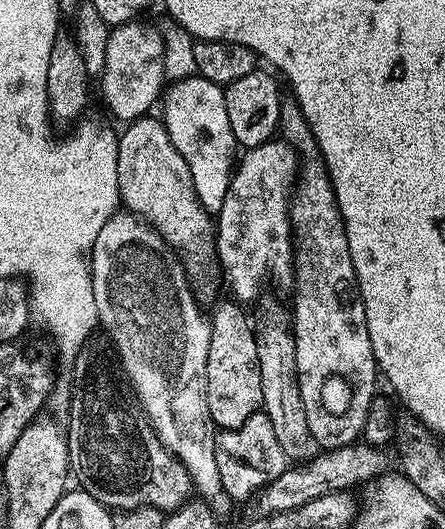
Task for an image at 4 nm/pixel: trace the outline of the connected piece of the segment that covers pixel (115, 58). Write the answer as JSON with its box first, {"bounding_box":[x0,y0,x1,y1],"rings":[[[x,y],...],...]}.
{"bounding_box":[100,20,166,124],"rings":[[[131,20],[111,29],[107,51],[104,52],[104,68],[100,75],[102,96],[106,106],[122,121],[129,124],[136,118],[151,113],[150,105],[159,101],[164,90],[166,69],[162,63],[164,44],[157,25]]]}

